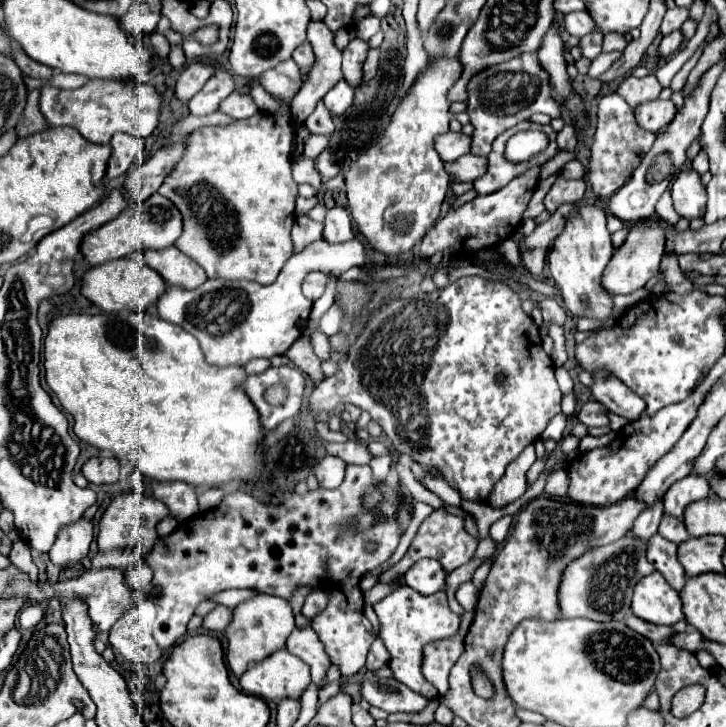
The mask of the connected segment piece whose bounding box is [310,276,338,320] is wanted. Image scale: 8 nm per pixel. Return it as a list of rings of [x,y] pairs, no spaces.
[[[328,276],[328,288],[324,290],[324,294],[314,302],[314,306],[312,306],[312,318],[314,320],[318,320],[332,304],[334,304],[334,292],[336,292],[336,282],[338,282],[338,278],[336,276]]]

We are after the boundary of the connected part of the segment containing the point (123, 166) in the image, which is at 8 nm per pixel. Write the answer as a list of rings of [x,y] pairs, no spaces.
[[[116,134],[110,140],[110,146],[112,146],[112,154],[106,168],[106,178],[122,176],[136,162],[136,158],[142,154],[144,148],[140,138],[128,134]]]

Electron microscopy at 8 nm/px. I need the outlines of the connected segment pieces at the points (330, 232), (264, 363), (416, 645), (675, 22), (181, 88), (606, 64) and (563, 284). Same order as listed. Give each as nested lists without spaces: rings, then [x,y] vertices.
[[[334,206],[328,210],[326,214],[326,222],[324,222],[324,240],[328,242],[346,242],[354,238],[354,230],[352,230],[352,216],[348,208],[342,206]]]
[[[256,358],[256,360],[250,360],[244,370],[246,370],[246,374],[258,374],[258,372],[266,372],[266,368],[270,368],[270,360]]]
[[[404,584],[384,600],[376,602],[374,612],[380,620],[378,638],[382,638],[384,646],[390,652],[390,670],[394,672],[394,678],[408,688],[414,688],[414,692],[422,692],[422,696],[426,696],[428,700],[438,698],[440,694],[434,692],[434,686],[430,686],[422,676],[422,648],[434,640],[444,640],[458,634],[460,618],[450,612],[446,592],[442,590],[434,592],[434,596],[422,596],[420,592],[414,592]]]
[[[676,6],[676,8],[668,10],[666,16],[664,16],[664,22],[662,22],[662,26],[660,26],[660,34],[666,36],[666,34],[674,32],[674,30],[680,28],[686,20],[688,20],[688,8],[678,8],[678,6]]]
[[[190,62],[184,72],[180,74],[178,82],[176,82],[176,96],[182,102],[188,102],[196,92],[200,92],[200,88],[204,86],[204,82],[214,74],[212,64],[208,62]]]
[[[610,52],[610,54],[600,54],[598,58],[592,60],[590,64],[590,70],[588,70],[588,78],[594,78],[594,80],[600,80],[600,76],[612,66],[612,62],[620,56],[620,52]]]
[[[580,206],[580,212],[566,222],[564,232],[554,240],[548,254],[548,268],[572,316],[592,320],[606,320],[612,316],[614,298],[600,284],[602,272],[612,258],[612,250],[614,248],[606,228],[606,214],[596,206]]]

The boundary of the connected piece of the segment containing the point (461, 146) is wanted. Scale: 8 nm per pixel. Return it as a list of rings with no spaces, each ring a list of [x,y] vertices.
[[[446,132],[434,140],[434,146],[444,162],[454,162],[470,152],[470,136],[462,132]]]

